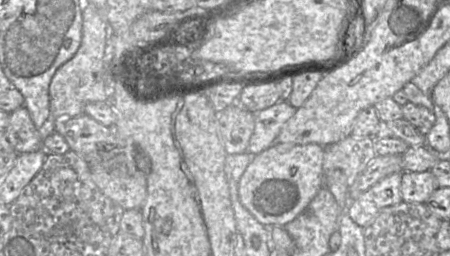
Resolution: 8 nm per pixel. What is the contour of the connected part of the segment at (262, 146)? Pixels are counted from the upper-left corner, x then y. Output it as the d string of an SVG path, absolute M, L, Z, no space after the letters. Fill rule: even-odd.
M281 100L271 107L253 113L255 128L247 152L259 154L274 145L286 122L296 110L288 101Z

